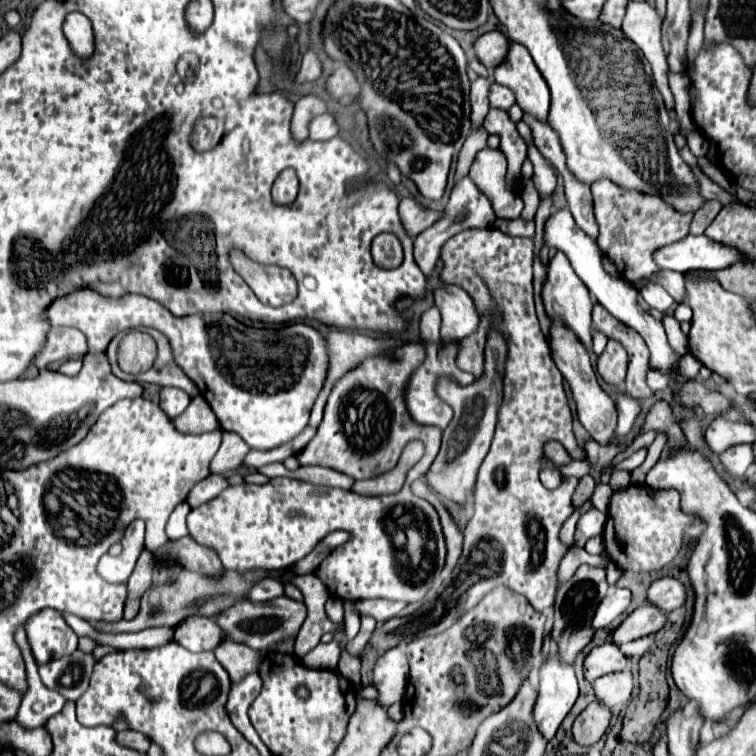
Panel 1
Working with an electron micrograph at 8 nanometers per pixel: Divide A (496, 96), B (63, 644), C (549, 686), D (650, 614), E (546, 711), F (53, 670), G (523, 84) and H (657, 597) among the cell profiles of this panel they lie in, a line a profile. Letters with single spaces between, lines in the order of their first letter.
A
B
C E
D
F
G
H

